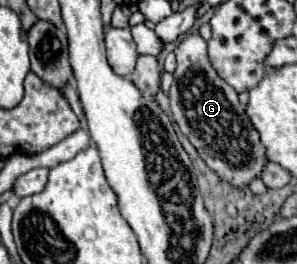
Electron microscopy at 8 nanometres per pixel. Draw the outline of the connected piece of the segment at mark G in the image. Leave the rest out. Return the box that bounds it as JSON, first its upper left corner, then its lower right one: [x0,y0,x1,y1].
[169,32,267,186]

